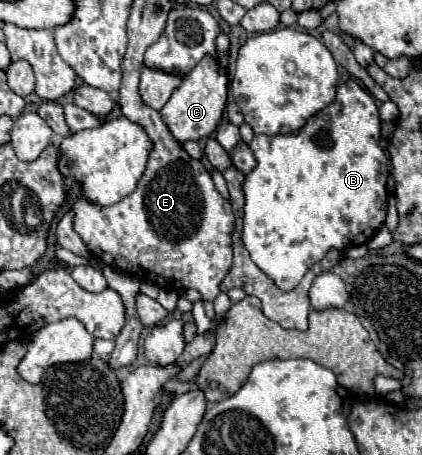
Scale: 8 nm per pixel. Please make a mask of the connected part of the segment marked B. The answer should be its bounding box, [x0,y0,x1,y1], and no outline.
[242,78,388,290]

